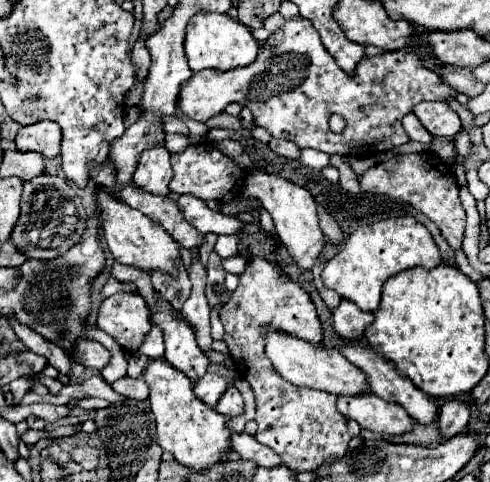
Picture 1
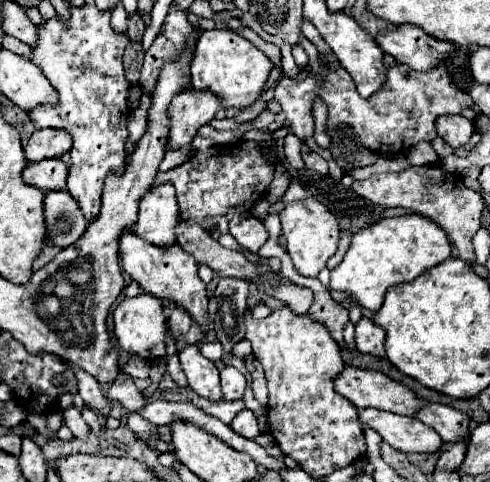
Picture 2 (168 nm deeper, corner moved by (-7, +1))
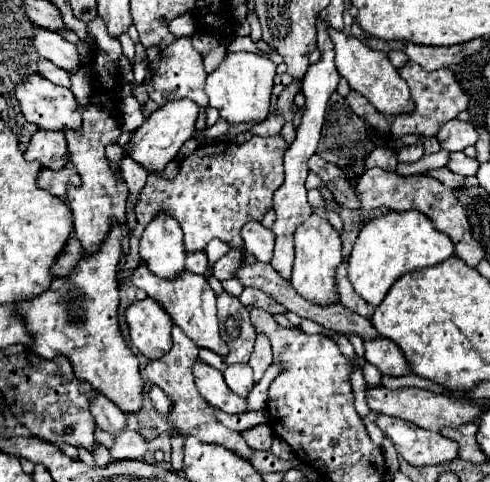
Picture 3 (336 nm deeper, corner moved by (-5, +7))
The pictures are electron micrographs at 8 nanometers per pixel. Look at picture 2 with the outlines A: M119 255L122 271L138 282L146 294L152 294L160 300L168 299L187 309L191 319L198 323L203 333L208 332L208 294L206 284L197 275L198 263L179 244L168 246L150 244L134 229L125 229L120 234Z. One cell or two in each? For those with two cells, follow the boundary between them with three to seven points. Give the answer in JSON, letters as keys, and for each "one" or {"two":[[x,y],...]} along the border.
{"A":"one"}

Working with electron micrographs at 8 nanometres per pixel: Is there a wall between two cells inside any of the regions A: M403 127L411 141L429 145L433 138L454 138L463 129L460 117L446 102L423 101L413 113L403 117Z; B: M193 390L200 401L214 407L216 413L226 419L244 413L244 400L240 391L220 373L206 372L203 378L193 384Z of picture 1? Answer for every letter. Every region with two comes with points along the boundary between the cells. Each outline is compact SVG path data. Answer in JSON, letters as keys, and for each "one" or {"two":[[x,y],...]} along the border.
{"A":{"two":[[413,112],[419,122],[433,137]]},"B":{"two":[[231,385],[223,392],[217,403],[213,406]]}}

